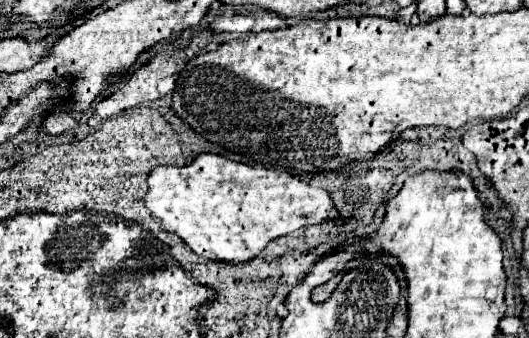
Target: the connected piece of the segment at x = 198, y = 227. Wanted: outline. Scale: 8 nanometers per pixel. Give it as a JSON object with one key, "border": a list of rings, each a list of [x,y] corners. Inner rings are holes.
{"border":[[[200,154],[192,164],[182,168],[158,166],[148,176],[148,186],[150,190],[144,202],[152,216],[160,218],[162,226],[168,232],[178,234],[198,256],[226,264],[250,262],[258,258],[272,240],[286,236],[298,228],[322,224],[324,220],[336,220],[340,216],[330,200],[330,194],[324,188],[314,188],[284,170],[280,172],[270,168],[250,168],[220,154]]]}

